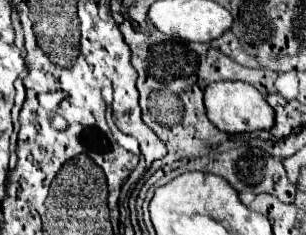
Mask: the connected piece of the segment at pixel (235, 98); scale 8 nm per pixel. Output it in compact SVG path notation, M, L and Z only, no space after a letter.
M220 80L206 86L204 94L204 106L208 112L208 118L224 132L236 134L236 132L254 132L254 130L270 130L274 126L274 110L266 102L266 98L246 82L232 82L232 80Z

